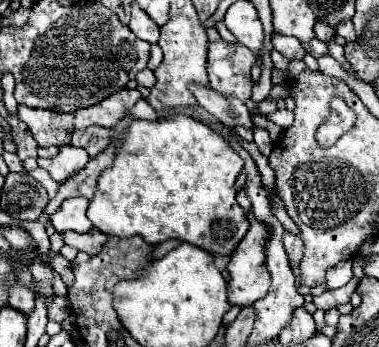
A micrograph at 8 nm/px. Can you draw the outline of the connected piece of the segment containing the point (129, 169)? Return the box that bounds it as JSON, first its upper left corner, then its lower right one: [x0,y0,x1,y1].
[87,115,249,257]

